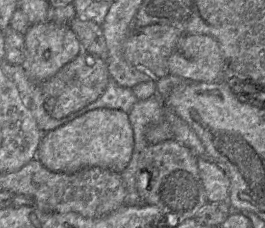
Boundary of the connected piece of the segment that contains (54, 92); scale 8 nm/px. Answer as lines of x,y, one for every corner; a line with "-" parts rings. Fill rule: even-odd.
81,51
75,59
63,66
54,76
41,82
40,89
45,110
55,119
65,118
96,101
106,90
110,79
106,60
96,54

